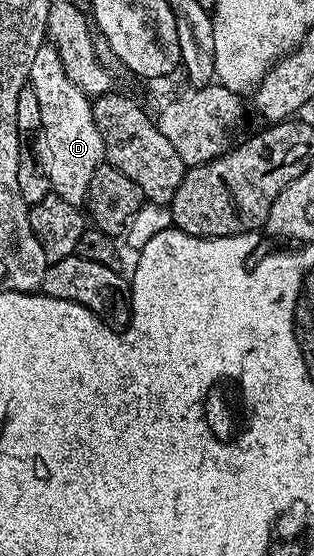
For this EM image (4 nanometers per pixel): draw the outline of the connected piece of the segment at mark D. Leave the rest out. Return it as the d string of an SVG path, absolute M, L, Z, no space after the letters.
M50 44L37 48L37 56L33 56L29 85L33 88L33 92L37 92L37 104L41 104L41 139L43 138L44 146L40 145L37 153L40 166L49 176L51 193L61 196L61 200L69 204L82 207L87 200L89 180L93 180L93 172L97 172L97 168L105 162L101 132L97 132L97 124L91 111L92 99L83 94L81 88L73 84L73 80L69 80L65 64L61 64L61 56L57 56L55 47Z

